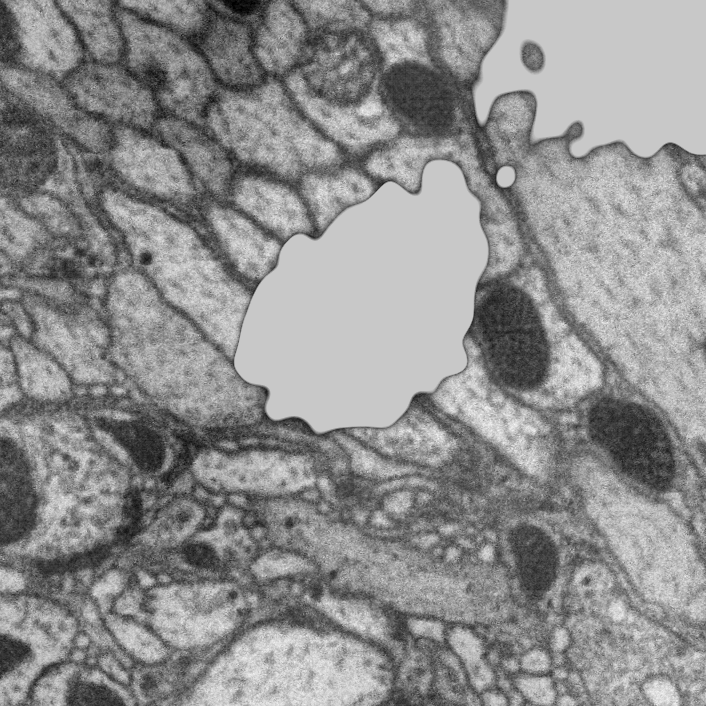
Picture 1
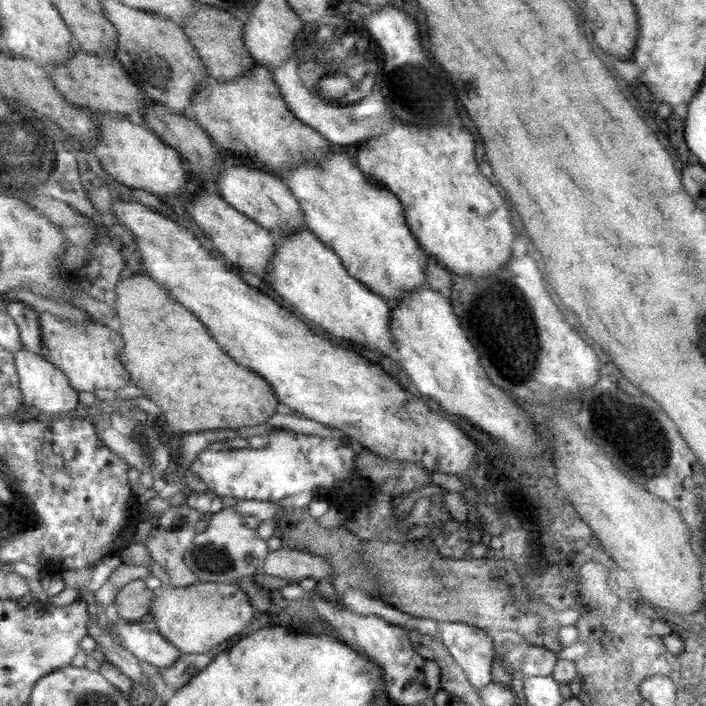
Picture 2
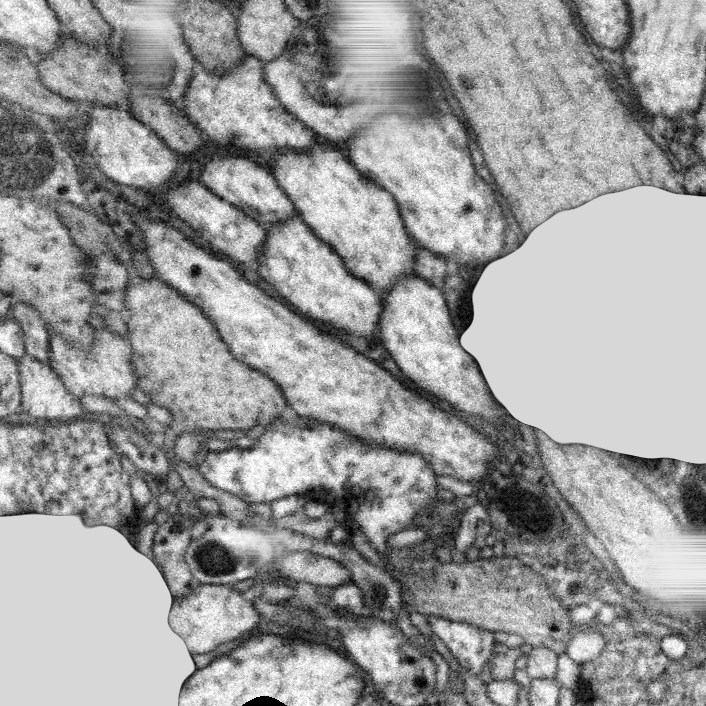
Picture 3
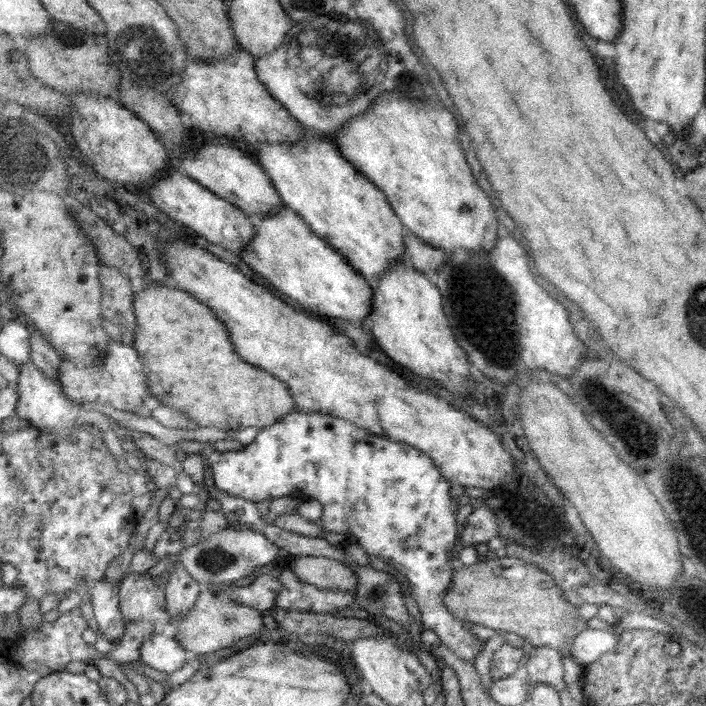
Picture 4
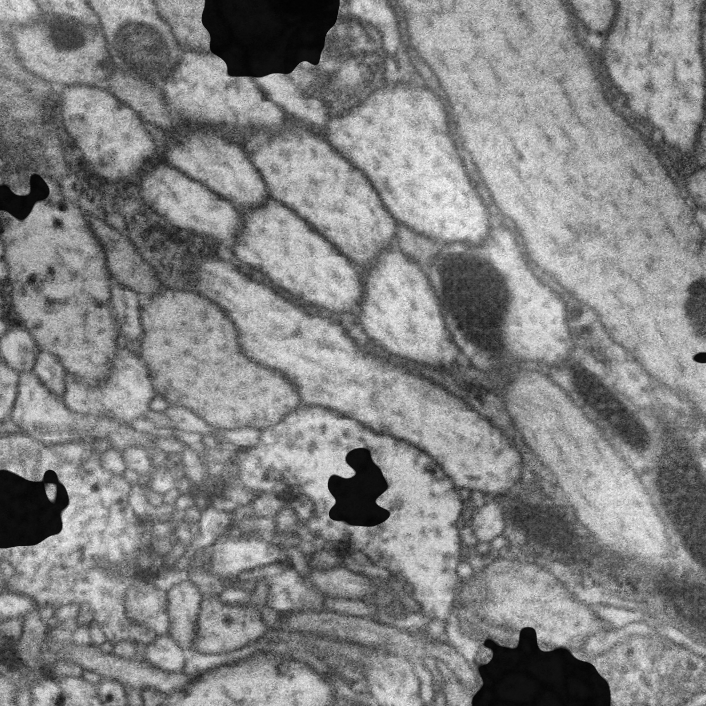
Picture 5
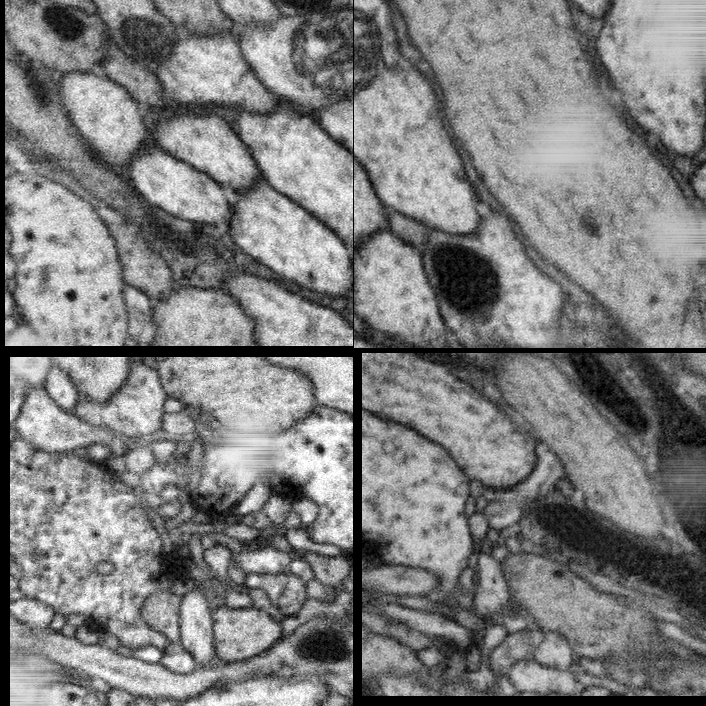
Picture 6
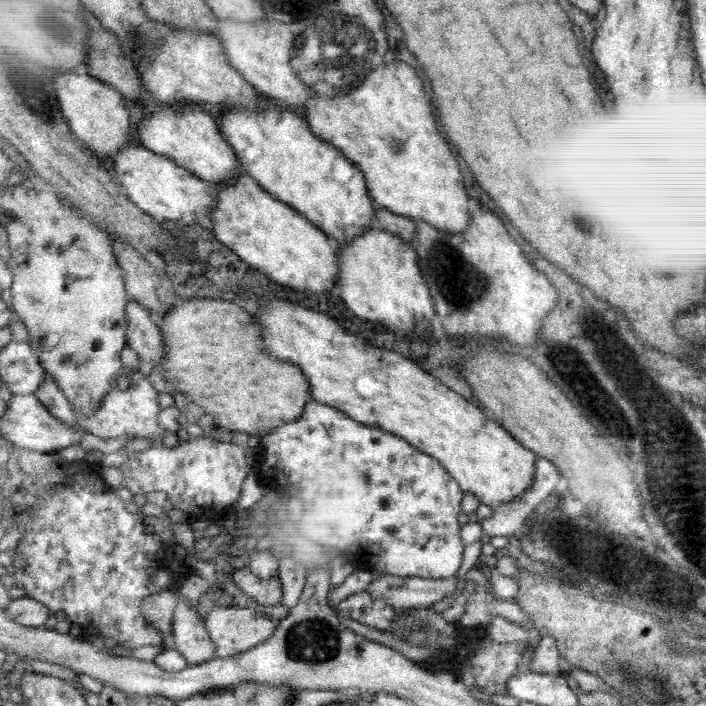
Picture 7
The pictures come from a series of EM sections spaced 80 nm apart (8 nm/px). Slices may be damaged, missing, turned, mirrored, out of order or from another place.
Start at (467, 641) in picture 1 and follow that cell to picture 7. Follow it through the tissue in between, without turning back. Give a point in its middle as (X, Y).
(360, 486)

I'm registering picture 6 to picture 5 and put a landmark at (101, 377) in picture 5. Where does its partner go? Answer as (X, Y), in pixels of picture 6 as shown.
(111, 380)

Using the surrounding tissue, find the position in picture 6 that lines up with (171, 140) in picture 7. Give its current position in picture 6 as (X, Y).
(176, 133)

